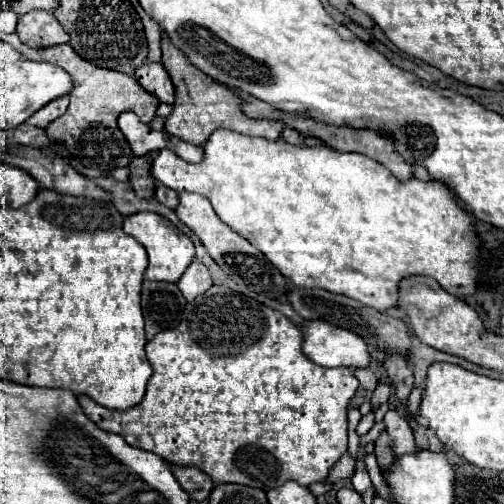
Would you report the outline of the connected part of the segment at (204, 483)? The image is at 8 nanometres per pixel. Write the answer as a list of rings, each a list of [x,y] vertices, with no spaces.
[[[170,465],[176,481],[182,485],[182,489],[196,501],[204,501],[210,491],[214,489],[214,481],[200,471],[198,467],[192,465]]]

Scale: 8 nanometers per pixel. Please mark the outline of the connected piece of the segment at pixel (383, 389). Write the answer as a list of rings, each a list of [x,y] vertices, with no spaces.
[[[380,383],[376,389],[374,389],[374,395],[370,399],[370,405],[372,405],[372,411],[376,411],[382,403],[386,403],[390,397],[390,385],[384,385]]]

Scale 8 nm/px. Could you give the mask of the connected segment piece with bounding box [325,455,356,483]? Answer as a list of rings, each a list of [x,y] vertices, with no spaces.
[[[343,455],[329,472],[325,482],[335,483],[339,479],[350,478],[354,474],[355,469],[356,464],[351,464],[351,456]]]

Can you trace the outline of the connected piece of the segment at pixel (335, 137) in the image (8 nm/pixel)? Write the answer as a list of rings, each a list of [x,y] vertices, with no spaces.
[[[294,119],[292,123],[286,123],[290,127],[296,127],[300,133],[318,137],[324,145],[336,149],[336,151],[356,151],[362,155],[368,155],[388,167],[398,181],[412,179],[412,167],[398,157],[398,153],[392,149],[392,143],[384,139],[380,133],[372,129],[350,129],[350,127],[334,127],[324,123],[314,123],[310,119]]]

